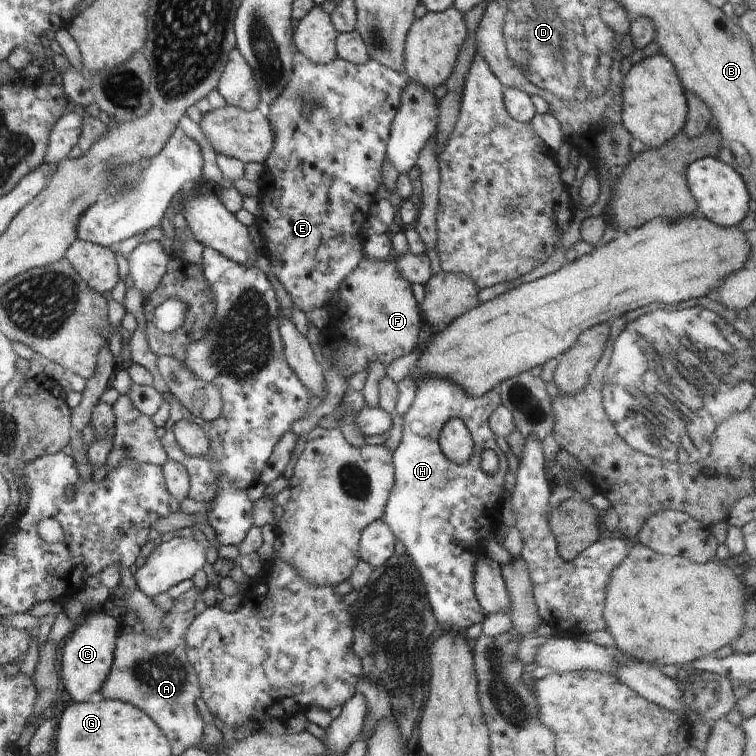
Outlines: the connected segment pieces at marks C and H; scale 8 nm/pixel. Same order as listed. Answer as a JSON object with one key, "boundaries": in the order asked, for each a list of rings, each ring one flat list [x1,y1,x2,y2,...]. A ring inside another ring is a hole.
{"boundaries":[[[89,612,85,622,76,625,73,632,61,644,61,680,75,703,85,703,98,696,99,690,110,672,116,637,120,632,121,628,112,615,105,612]],[[422,378,417,383,414,402,410,410,402,416,402,439,393,451,394,488,386,501,386,508,381,519,388,524,397,542,404,544,406,556,420,572,422,587,428,596,438,629,452,630,464,633,473,624,480,624,485,618,474,592,474,566,485,556,484,545,486,537,495,536,501,530,501,514,504,501,504,478,508,474,508,460,505,452,494,439,494,433,489,425,490,415,501,404,501,396,497,389,492,389,474,398,468,396,460,386,442,378],[453,418,464,422,474,442,474,454,468,464,450,462,442,454,439,438,442,427],[484,450,494,450,499,460,499,469,495,474,488,474,480,467,481,455]]]}

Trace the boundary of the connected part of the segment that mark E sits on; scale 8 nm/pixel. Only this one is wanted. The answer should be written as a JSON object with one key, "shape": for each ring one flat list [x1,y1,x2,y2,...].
{"shape":[[297,51,294,52,293,57,292,74,290,74,290,80,288,80,286,88,282,90,282,94,265,110,266,118,270,122,270,126,272,126,272,132,274,132,274,148,272,148,270,156,263,163,263,171,258,181,259,192,262,195,262,186,266,186,266,182,270,182,270,174,272,174,274,186,280,190,280,196,278,196,278,200,260,200,260,214,255,216,255,225,260,230,260,235,263,236,264,242,266,242,262,248,266,248,266,254,275,275,288,291,288,294,290,294,293,304,299,310,307,313,315,308,327,307,330,300,338,292,342,280,352,270,356,270,356,266,365,258,363,256,362,246,366,242,367,234,363,225,371,217,370,206,377,202,376,192,378,192,378,188,380,188,380,184,383,182,381,168,384,166,384,160,386,159,385,152,391,124,396,116,396,112,400,108,402,92,408,82,408,78,405,73,396,72,392,68,380,66,378,62,372,59,368,60,366,64,357,65,336,57,324,65,312,62,310,58,306,58,304,54,300,54]]}

